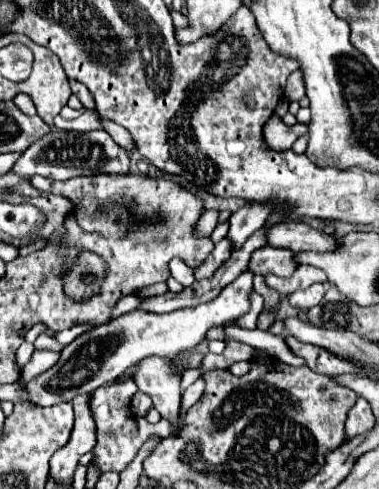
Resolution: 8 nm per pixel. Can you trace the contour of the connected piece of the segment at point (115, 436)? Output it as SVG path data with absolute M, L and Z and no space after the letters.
M120 377L116 383L96 389L92 395L92 415L98 425L98 445L92 449L92 463L100 473L110 469L126 469L146 439L158 431L158 425L150 425L144 417L136 417L132 413L130 403L136 391L138 387L130 377Z

